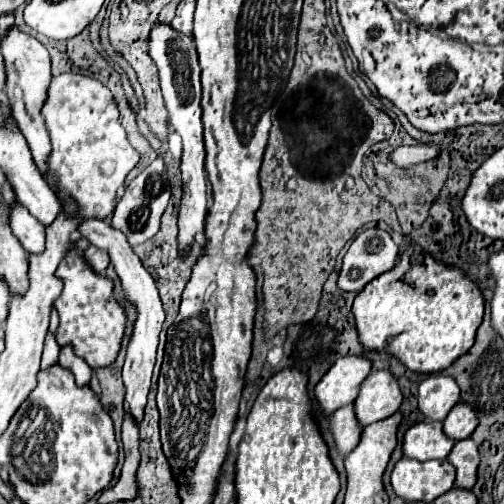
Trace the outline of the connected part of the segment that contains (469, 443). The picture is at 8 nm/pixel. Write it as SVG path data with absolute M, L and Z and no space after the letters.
M462 439L454 443L448 461L456 467L456 481L454 485L460 489L472 489L476 483L476 469L480 463L478 447L472 439Z

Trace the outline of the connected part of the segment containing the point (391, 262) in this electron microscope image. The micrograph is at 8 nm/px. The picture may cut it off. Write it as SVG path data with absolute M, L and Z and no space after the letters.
M366 229L346 251L338 275L338 287L344 291L362 291L374 277L396 265L398 245L388 231Z

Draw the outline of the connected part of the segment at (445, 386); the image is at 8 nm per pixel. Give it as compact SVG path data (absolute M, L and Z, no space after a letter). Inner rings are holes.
M428 375L418 387L418 409L428 421L444 421L448 411L460 401L460 389L452 377Z

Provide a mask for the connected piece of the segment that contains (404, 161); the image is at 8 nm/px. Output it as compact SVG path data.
M402 145L392 151L392 163L400 165L400 169L408 169L416 163L424 163L438 155L438 147L434 145Z

